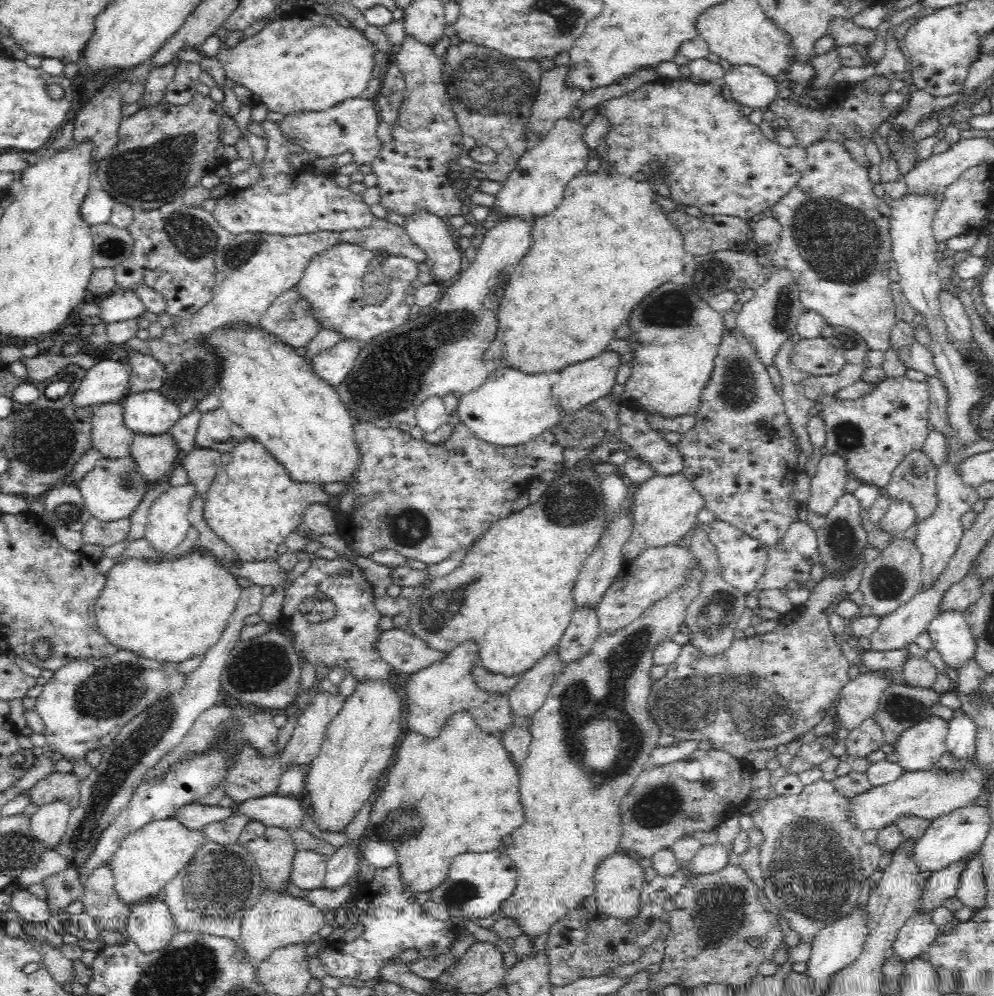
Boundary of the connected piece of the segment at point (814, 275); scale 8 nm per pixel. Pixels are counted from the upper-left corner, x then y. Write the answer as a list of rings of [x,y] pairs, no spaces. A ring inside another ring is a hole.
[[[822,139],[818,140],[818,142],[808,144],[805,149],[807,169],[798,179],[798,182],[790,188],[788,194],[785,194],[785,196],[771,209],[772,216],[781,224],[781,233],[778,238],[778,246],[774,248],[772,253],[767,255],[771,261],[770,266],[774,267],[774,269],[786,269],[792,273],[792,279],[794,279],[794,283],[798,285],[798,296],[800,297],[800,302],[804,310],[807,309],[818,312],[830,326],[835,328],[846,327],[856,331],[864,338],[869,350],[882,350],[882,352],[885,353],[890,349],[890,334],[894,325],[897,323],[895,318],[895,304],[889,287],[891,281],[888,278],[888,272],[891,269],[888,262],[893,260],[893,244],[890,236],[889,223],[891,206],[876,196],[874,192],[874,183],[869,177],[870,163],[862,164],[858,162],[840,141],[834,142],[830,139]]]

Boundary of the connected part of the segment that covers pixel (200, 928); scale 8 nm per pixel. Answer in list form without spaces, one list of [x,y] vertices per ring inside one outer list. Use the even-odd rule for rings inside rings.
[[[208,842],[202,845],[194,858],[177,872],[164,888],[164,903],[175,921],[175,931],[206,932],[226,936],[235,942],[237,956],[244,956],[241,940],[241,921],[244,912],[253,908],[264,890],[264,879],[249,850],[238,844]],[[213,932],[213,933],[208,933]]]

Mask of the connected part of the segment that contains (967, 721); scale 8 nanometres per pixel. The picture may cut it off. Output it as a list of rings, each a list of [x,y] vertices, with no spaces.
[[[954,709],[947,723],[949,724],[945,740],[947,753],[958,758],[975,756],[977,728],[971,717],[960,709]]]

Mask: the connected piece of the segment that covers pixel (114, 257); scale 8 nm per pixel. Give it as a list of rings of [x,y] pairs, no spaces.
[[[110,221],[91,227],[93,232],[92,264],[95,268],[114,268],[132,256],[134,241],[128,229],[116,228]]]

